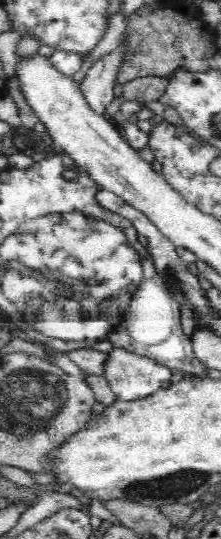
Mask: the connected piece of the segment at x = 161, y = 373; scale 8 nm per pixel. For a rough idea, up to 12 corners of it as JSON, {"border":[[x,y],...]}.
{"border":[[113,348],[104,377],[120,401],[152,396],[171,368]]}

